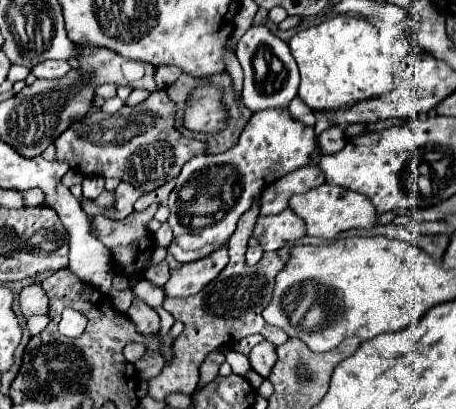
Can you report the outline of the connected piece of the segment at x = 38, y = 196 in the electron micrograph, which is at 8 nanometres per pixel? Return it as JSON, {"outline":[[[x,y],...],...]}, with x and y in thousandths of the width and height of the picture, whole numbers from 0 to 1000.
{"outline":[[[59,462],[46,477],[50,477],[50,496],[59,506],[86,506],[99,496],[99,472],[90,462]]]}

